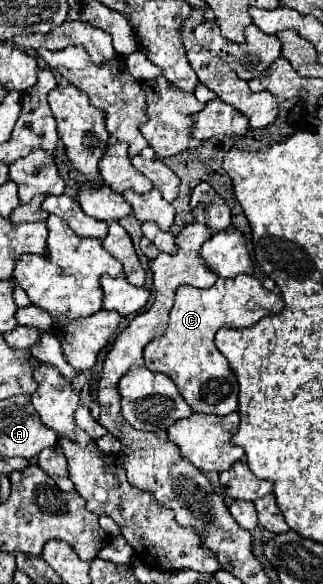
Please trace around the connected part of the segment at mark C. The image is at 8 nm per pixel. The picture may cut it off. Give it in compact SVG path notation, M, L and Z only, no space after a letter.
M239 274L237 278L219 278L207 290L181 286L175 292L175 304L165 334L149 342L143 350L145 366L153 372L167 374L193 412L227 416L237 410L239 384L227 358L213 346L215 332L221 326L247 328L281 310L283 298L265 290L257 278L245 274Z

